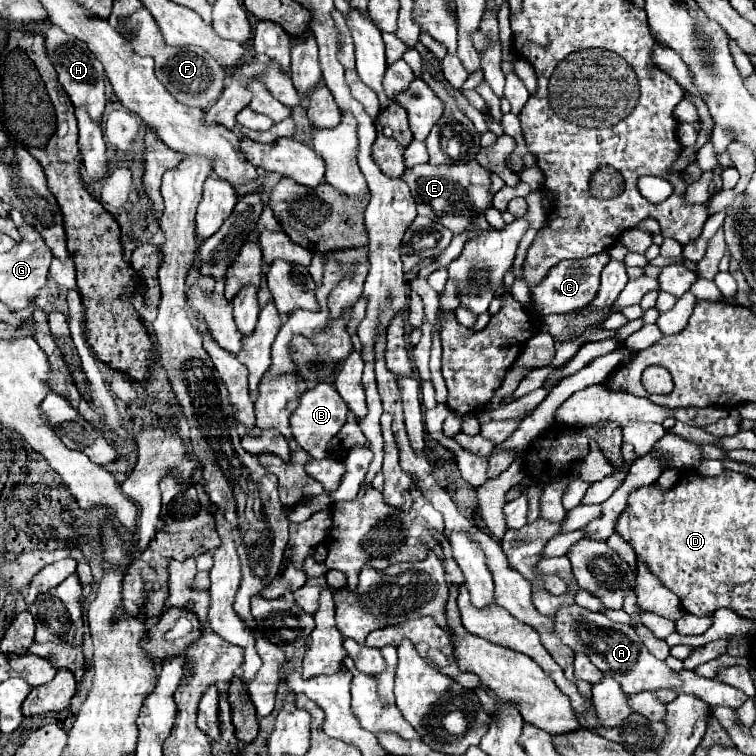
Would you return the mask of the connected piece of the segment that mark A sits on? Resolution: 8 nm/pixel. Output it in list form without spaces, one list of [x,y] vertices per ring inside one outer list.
[[[568,604],[558,610],[558,616],[554,616],[554,624],[556,624],[556,634],[562,638],[566,646],[570,646],[574,652],[586,654],[592,660],[592,664],[598,666],[604,674],[614,676],[614,680],[622,684],[622,690],[626,694],[636,694],[636,692],[646,692],[646,690],[656,692],[660,688],[666,688],[666,690],[674,690],[676,694],[694,694],[702,698],[710,708],[714,706],[740,708],[748,700],[748,696],[742,690],[728,686],[716,678],[708,680],[708,678],[696,676],[690,670],[676,672],[668,668],[666,662],[654,658],[648,652],[648,648],[642,644],[640,636],[636,634],[632,626],[616,624],[600,612],[590,612],[578,604]]]

